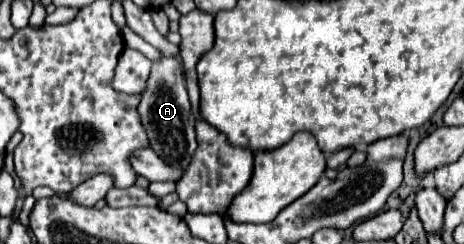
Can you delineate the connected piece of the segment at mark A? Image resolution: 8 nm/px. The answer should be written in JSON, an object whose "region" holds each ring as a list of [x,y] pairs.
{"region":[[[163,56],[161,62],[153,64],[147,90],[143,92],[139,104],[139,114],[147,130],[153,152],[173,166],[187,168],[197,148],[197,142],[195,142],[195,116],[189,106],[189,96],[187,96],[183,72],[179,68],[179,60]]]}

